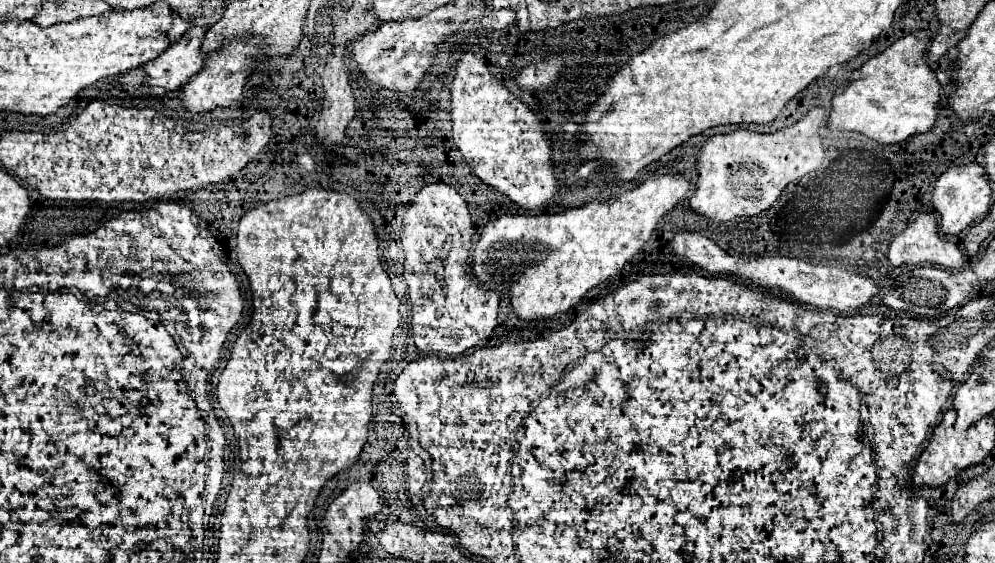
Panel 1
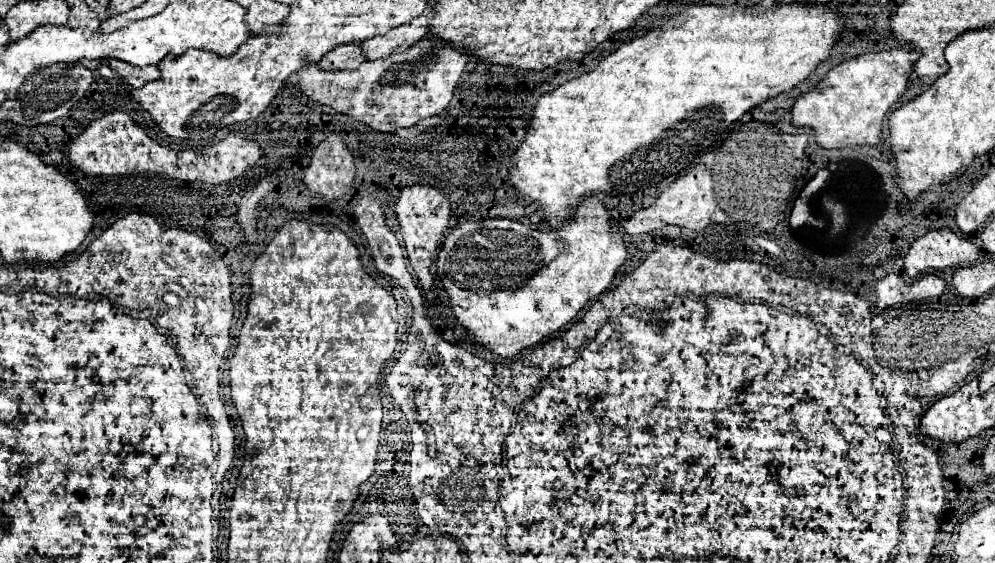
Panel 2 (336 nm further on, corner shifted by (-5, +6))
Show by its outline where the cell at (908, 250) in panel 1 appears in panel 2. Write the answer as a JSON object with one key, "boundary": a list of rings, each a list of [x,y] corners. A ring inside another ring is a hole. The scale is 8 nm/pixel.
{"boundary":[[[949,228],[931,230],[911,244],[905,256],[905,274],[917,278],[923,270],[969,266],[975,264],[977,258],[979,248],[967,238],[957,236]]]}

